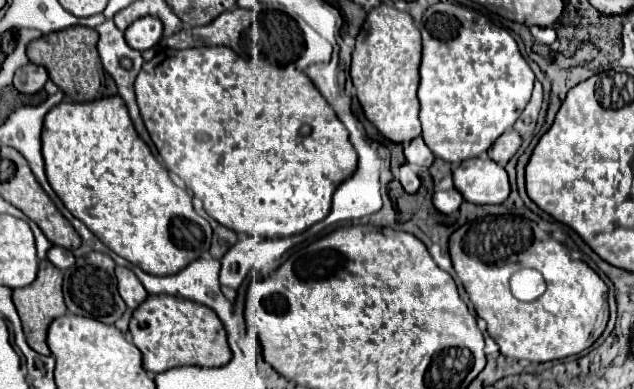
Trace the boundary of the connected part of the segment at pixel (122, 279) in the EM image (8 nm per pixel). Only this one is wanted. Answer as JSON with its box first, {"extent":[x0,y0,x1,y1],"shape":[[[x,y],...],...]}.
{"extent":[115,266,147,310],"shape":[[[117,266],[115,276],[117,276],[117,288],[119,288],[121,298],[131,310],[135,310],[147,298],[147,290],[143,288],[143,284],[137,280],[137,276],[129,268]]]}

